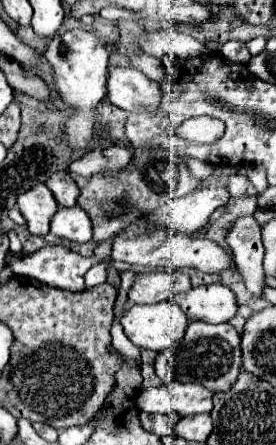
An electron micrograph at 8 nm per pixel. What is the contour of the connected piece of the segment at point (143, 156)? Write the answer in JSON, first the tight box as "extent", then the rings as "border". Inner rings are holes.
{"extent":[74,147,198,243],"border":[[[142,147],[142,149],[134,151],[134,157],[128,163],[128,167],[124,167],[118,173],[104,173],[104,175],[94,175],[94,177],[88,177],[88,179],[74,177],[74,181],[80,187],[78,205],[88,213],[88,217],[92,221],[92,241],[94,243],[100,243],[100,241],[112,237],[114,233],[118,233],[128,223],[128,219],[108,217],[100,209],[102,201],[126,199],[126,201],[132,203],[134,215],[144,215],[148,211],[158,209],[166,201],[188,195],[190,191],[194,191],[198,187],[198,179],[190,175],[190,171],[188,171],[186,163],[182,161],[182,157],[178,157],[178,161],[176,161],[176,159],[172,159],[170,151],[160,149],[160,147]]]}

